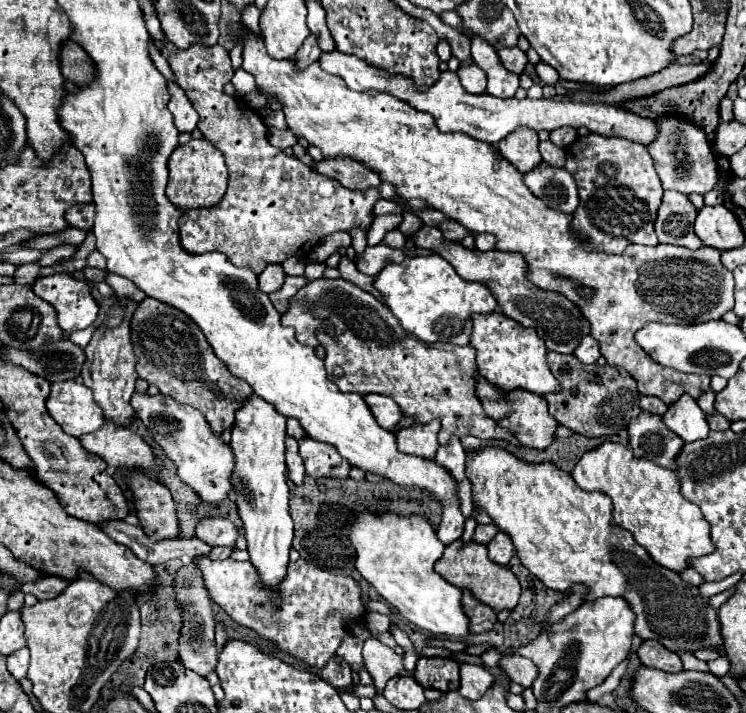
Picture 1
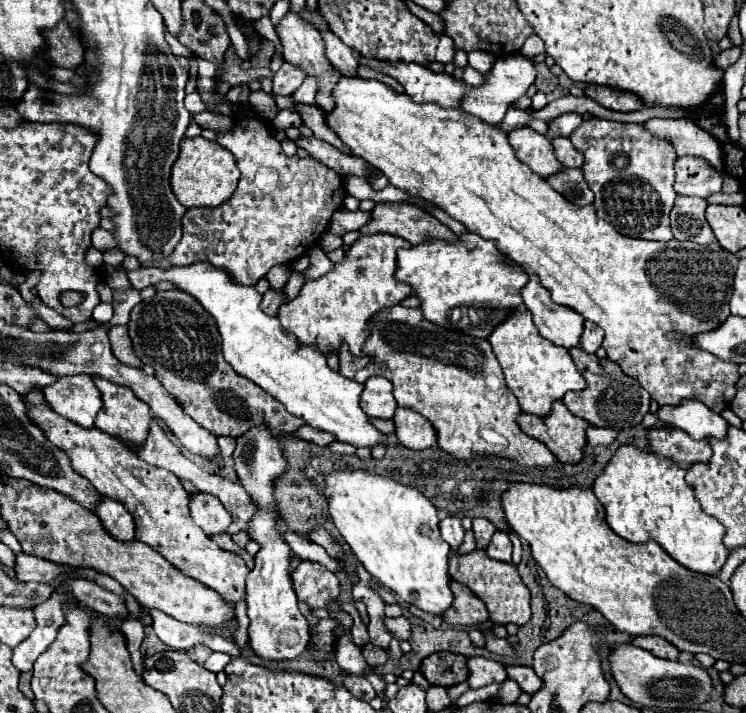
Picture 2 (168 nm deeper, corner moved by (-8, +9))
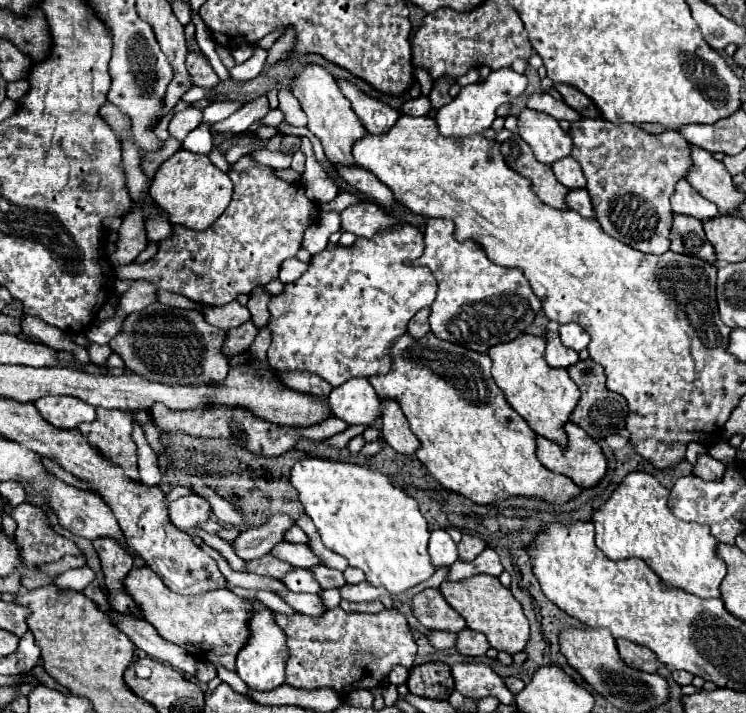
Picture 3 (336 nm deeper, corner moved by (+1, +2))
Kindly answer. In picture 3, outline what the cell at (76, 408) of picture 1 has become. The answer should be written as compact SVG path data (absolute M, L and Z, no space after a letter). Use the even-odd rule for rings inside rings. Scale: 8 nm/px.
M40 397L34 405L40 415L58 429L76 429L80 423L90 423L96 417L94 407L76 397Z

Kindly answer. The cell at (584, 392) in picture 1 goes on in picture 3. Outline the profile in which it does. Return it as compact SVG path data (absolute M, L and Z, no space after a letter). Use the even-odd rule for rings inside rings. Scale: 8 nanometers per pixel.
M592 359L586 361L578 361L574 363L570 369L570 379L574 379L574 383L578 385L582 397L574 409L574 413L570 413L570 421L576 423L578 427L582 427L594 441L606 439L612 433L618 433L626 427L626 417L628 417L628 405L626 399L614 391L610 391L606 387L606 373L602 369L602 365L594 363Z

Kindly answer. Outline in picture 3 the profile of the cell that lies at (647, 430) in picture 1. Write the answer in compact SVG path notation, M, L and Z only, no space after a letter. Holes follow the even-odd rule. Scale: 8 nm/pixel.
M702 453L698 455L698 461L696 465L692 467L694 475L702 477L704 481L714 481L714 479L720 479L722 473L724 473L724 463L722 461L716 461L712 455L708 453Z

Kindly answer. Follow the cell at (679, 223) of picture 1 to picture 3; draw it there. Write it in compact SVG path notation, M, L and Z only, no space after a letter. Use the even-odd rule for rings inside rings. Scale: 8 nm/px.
M674 213L670 241L672 241L670 249L674 253L694 255L694 257L702 257L704 261L716 263L714 249L702 229L702 221L694 217L682 217L682 213Z

